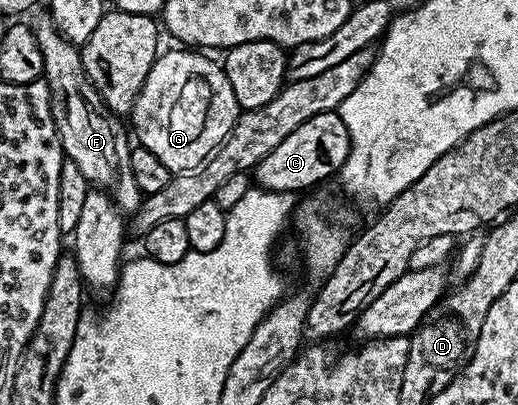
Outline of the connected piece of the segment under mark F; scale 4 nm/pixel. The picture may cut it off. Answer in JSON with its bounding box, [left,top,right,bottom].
[35,22,143,213]

